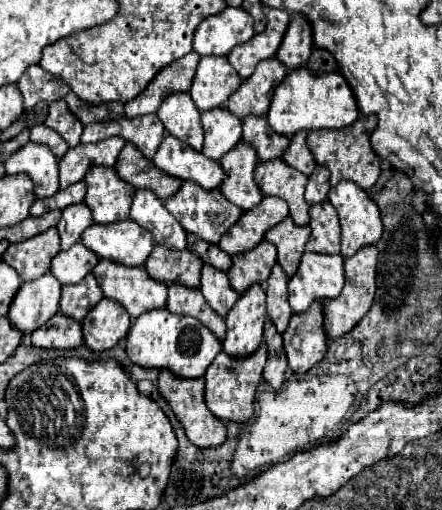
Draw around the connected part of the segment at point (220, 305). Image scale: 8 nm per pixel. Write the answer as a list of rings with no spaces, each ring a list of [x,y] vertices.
[[[203,265],[201,293],[205,295],[211,309],[217,311],[221,317],[227,315],[227,311],[233,307],[233,303],[239,297],[239,293],[235,289],[231,289],[231,285],[227,281],[227,273],[213,269],[211,265]]]

